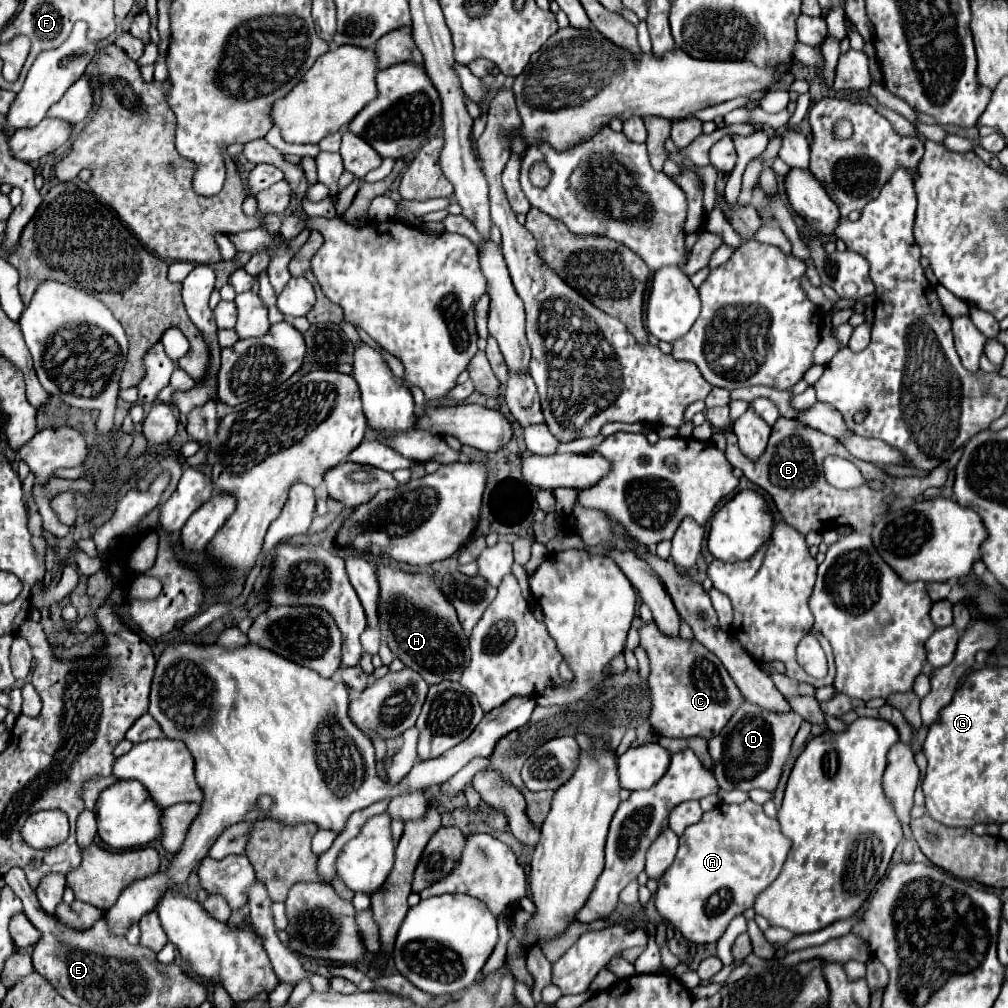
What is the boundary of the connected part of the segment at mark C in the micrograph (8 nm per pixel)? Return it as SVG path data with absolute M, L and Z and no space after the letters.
M654 623L640 627L640 647L646 651L650 661L650 725L658 735L664 737L704 737L724 729L732 713L744 703L744 695L732 683L732 677L720 665L718 657L712 655L698 641L684 641L680 637L666 637Z

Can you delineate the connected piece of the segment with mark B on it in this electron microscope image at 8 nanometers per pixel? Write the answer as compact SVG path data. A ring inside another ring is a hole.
M780 417L774 425L774 433L770 437L770 443L766 447L766 453L758 459L758 461L748 461L740 449L738 449L738 441L736 435L732 431L724 431L726 437L726 457L728 461L742 469L742 473L756 485L760 485L766 493L772 495L778 511L782 513L784 521L788 525L792 525L798 533L806 535L808 531L828 531L828 529L838 529L842 525L850 525L856 531L864 531L864 529L872 529L872 525L878 521L880 515L884 515L884 511L888 509L882 499L888 495L898 495L900 499L914 499L918 495L922 495L924 489L928 487L942 487L946 483L948 477L948 469L946 467L938 467L934 469L930 475L926 477L890 477L886 473L882 473L874 463L866 463L856 459L854 455L850 455L840 443L838 439L834 441L834 437L828 437L796 419L786 419ZM826 455L840 455L844 459L850 459L866 479L880 479L884 481L884 489L882 491L872 491L868 487L858 487L858 489L850 489L850 491L842 491L836 489L832 485L828 485L828 481L824 479L824 471L822 471L822 459Z

